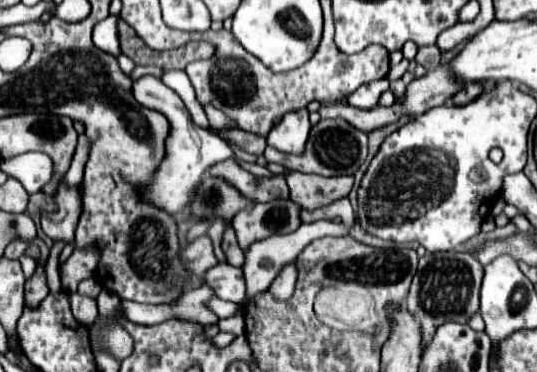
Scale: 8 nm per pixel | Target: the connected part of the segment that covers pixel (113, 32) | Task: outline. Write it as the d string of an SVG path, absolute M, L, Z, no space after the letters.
M107 16L93 28L93 42L99 50L119 56L119 40L117 40L117 16Z

